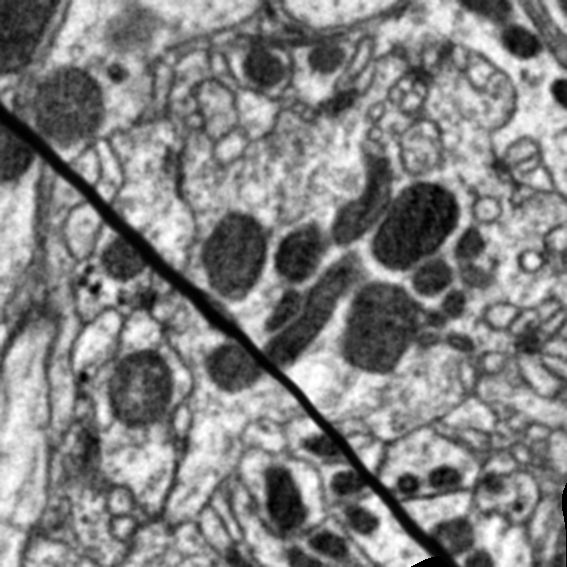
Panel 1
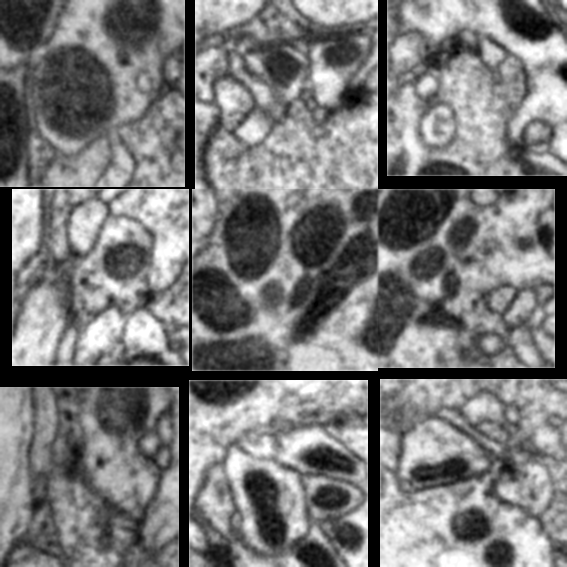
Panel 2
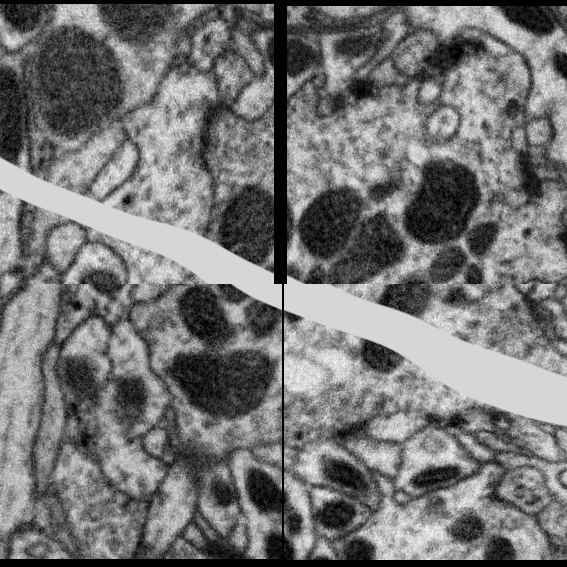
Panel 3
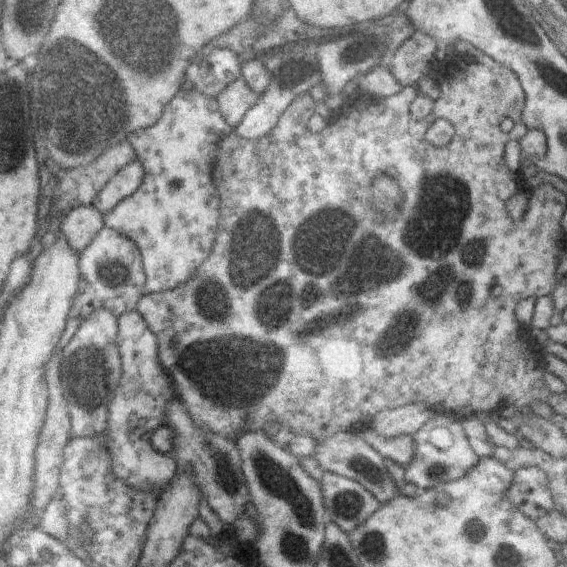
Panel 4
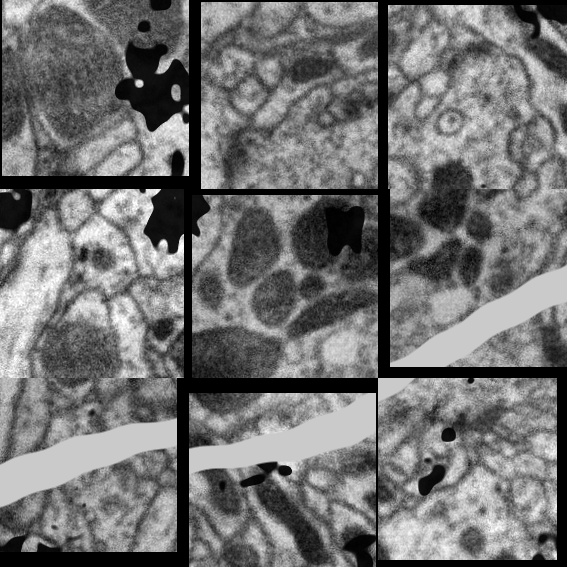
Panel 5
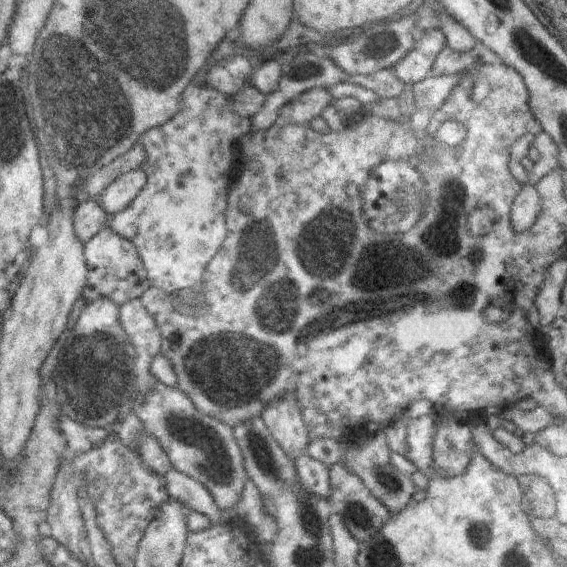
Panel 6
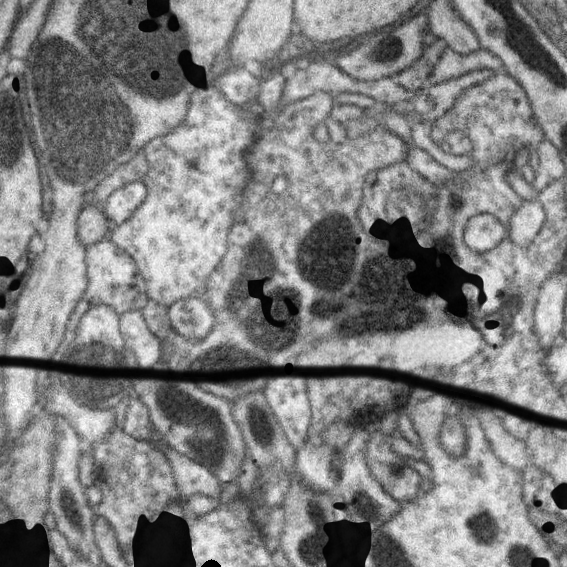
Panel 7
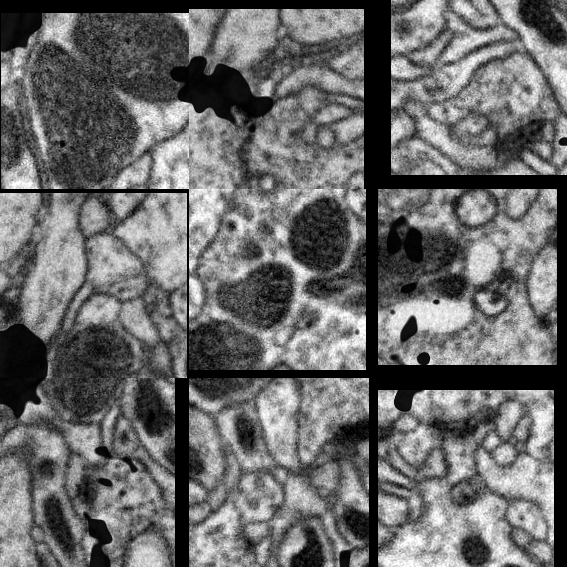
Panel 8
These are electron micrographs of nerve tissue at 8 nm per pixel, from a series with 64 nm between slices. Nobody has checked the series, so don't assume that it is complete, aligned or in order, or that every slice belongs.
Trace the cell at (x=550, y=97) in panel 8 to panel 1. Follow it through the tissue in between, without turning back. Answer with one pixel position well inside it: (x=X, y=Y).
(x=327, y=286)

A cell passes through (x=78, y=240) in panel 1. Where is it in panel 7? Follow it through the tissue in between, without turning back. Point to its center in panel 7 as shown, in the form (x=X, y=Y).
(x=93, y=225)

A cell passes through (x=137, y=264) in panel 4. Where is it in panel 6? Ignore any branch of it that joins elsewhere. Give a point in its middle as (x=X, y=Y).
(x=116, y=271)

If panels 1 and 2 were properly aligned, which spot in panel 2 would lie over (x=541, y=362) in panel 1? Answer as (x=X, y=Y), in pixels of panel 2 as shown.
(x=537, y=343)

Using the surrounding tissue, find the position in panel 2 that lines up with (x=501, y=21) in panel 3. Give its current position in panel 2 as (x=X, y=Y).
(x=500, y=25)

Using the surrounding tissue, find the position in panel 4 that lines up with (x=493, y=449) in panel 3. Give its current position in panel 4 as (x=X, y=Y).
(x=498, y=443)

